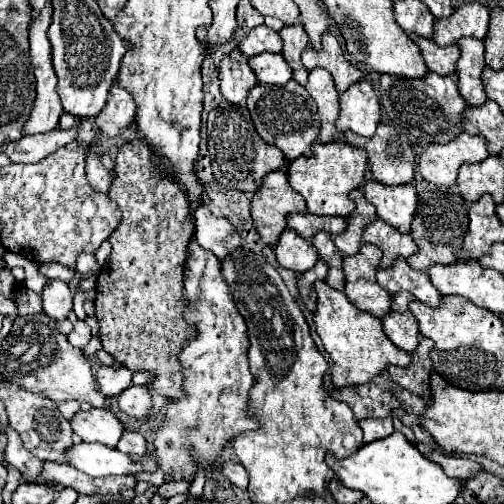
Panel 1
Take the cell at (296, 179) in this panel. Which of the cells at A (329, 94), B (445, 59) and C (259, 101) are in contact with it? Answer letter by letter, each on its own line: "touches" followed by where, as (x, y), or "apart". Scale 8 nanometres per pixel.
A: touches (328, 142)
B: apart
C: touches (304, 155)

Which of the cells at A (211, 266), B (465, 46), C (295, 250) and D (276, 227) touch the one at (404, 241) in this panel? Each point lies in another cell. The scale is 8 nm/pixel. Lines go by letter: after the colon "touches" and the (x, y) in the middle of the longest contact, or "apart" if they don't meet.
A: apart
B: apart
C: apart
D: apart

